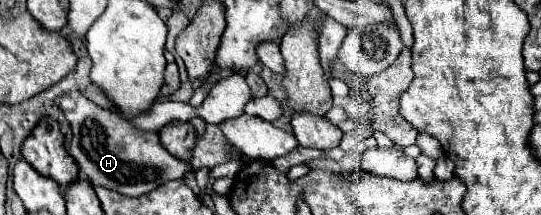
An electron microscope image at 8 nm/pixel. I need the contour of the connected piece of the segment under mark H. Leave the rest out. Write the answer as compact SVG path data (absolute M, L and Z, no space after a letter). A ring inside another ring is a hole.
M69 92L69 96L75 100L75 108L65 110L65 118L73 128L69 154L79 164L81 176L93 186L99 184L125 196L143 196L193 170L191 162L183 162L163 148L157 132L139 132L139 128L131 128L131 124L127 124L127 120L123 120L117 112L97 106L81 92Z

